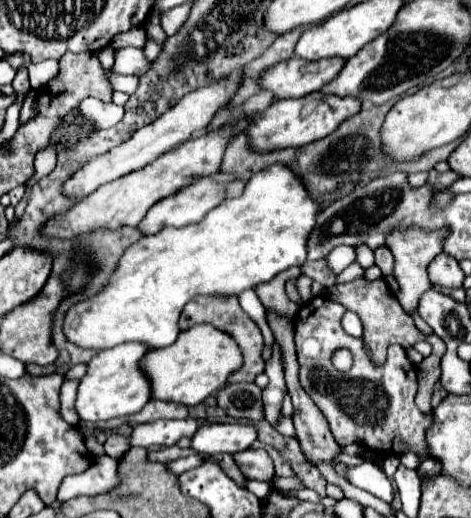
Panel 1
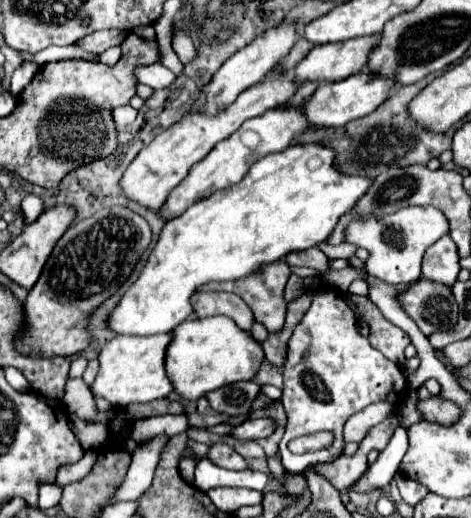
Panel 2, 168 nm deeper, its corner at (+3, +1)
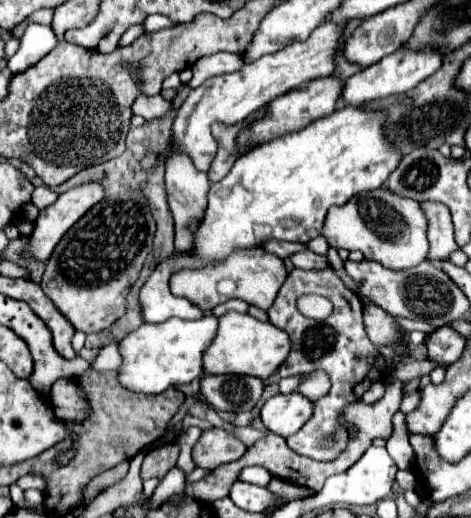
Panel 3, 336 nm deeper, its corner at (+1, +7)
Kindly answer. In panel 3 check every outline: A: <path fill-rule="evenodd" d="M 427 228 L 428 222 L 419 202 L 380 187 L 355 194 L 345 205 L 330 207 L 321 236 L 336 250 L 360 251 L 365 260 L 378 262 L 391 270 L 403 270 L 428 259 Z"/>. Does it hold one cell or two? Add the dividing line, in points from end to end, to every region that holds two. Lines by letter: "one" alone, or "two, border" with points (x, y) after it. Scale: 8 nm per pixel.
A: one

